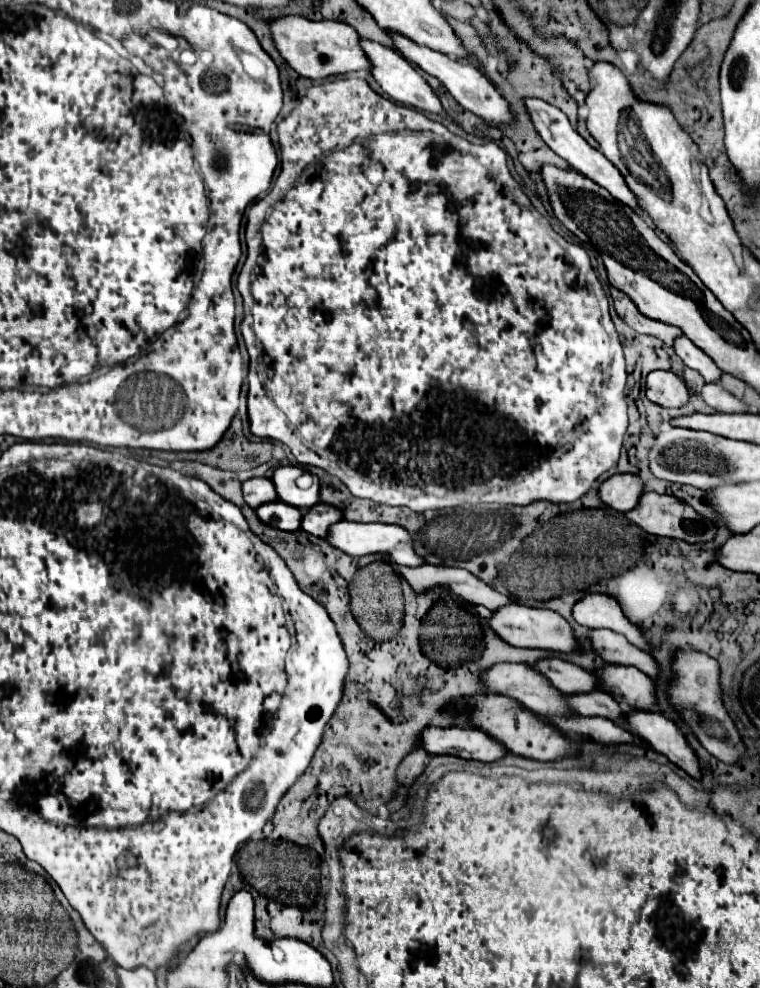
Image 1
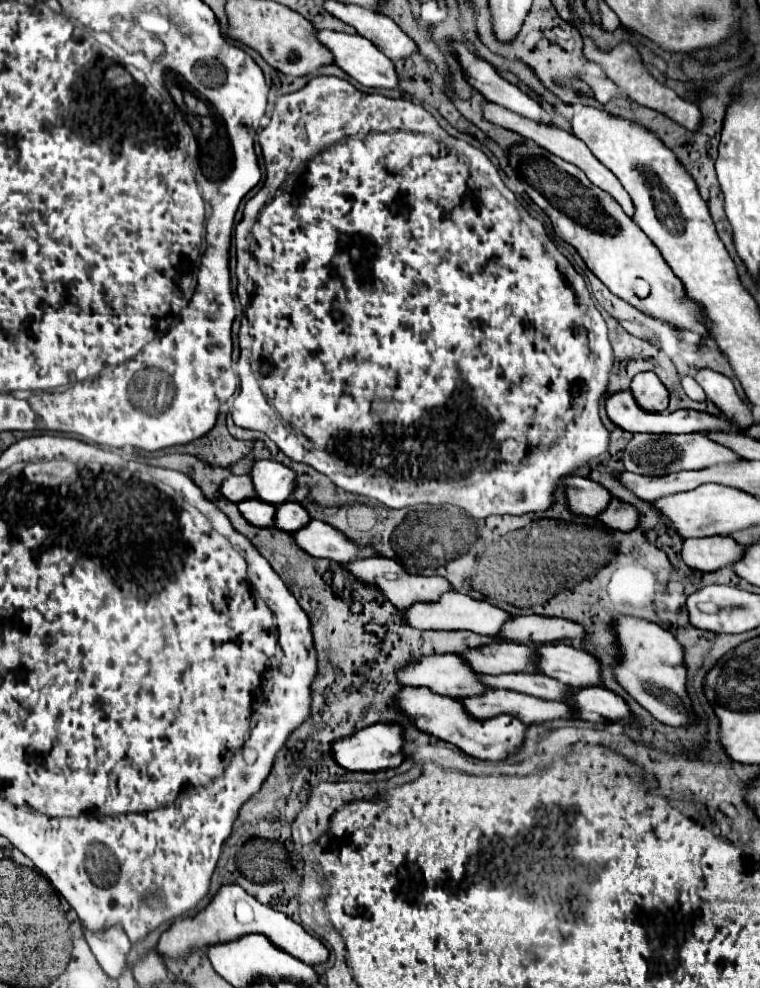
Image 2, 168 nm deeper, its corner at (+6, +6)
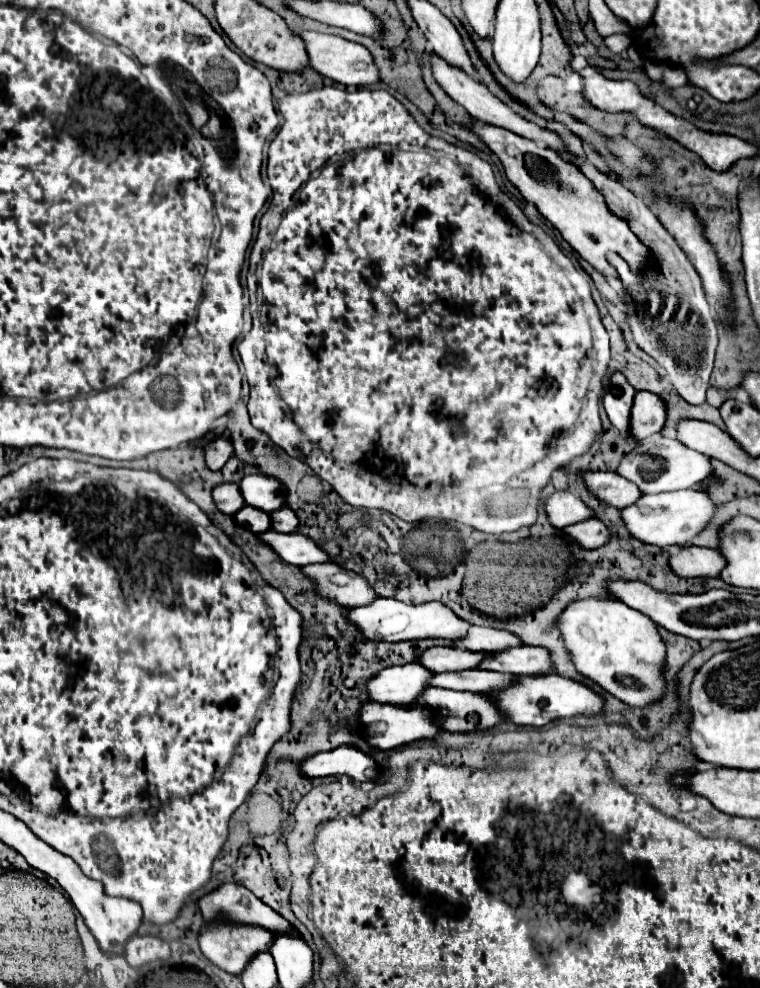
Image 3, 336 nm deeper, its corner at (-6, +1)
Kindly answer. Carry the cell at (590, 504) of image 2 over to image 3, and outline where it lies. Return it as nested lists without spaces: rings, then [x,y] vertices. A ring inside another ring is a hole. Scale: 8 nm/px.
[[[554,492],[544,498],[542,506],[548,516],[548,522],[558,530],[564,526],[576,524],[580,520],[592,518],[592,510],[570,492]]]

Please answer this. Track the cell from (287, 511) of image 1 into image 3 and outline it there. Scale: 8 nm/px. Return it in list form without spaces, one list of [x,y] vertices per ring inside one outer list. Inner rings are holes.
[[[252,506],[240,508],[240,512],[234,514],[234,520],[236,520],[236,524],[240,524],[242,528],[248,528],[254,534],[266,532],[270,528],[270,516],[266,512],[260,512],[258,508],[252,508]]]

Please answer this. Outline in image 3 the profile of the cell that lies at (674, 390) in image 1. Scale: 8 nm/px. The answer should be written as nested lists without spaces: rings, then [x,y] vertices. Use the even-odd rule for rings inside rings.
[[[636,392],[630,412],[630,436],[640,442],[662,430],[666,422],[666,406],[652,392]]]

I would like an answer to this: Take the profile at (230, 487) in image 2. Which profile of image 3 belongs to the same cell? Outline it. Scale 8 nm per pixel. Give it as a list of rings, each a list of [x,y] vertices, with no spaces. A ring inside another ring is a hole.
[[[218,484],[212,490],[212,500],[214,500],[216,508],[220,508],[220,512],[224,512],[228,516],[236,514],[244,506],[244,498],[236,484]]]

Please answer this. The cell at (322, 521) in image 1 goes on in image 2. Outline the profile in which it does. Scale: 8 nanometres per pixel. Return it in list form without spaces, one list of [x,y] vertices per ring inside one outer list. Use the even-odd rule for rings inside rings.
[[[286,501],[282,505],[278,505],[278,511],[276,511],[276,527],[282,529],[282,531],[298,531],[300,527],[308,525],[310,521],[310,515],[308,511],[304,511],[304,507],[300,507],[300,503],[296,501]]]

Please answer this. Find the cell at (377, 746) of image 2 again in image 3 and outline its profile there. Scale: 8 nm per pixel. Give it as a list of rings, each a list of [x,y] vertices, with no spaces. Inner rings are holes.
[[[340,746],[330,752],[318,752],[316,756],[308,756],[304,764],[300,764],[300,772],[306,778],[324,778],[324,776],[350,776],[358,782],[374,780],[380,770],[374,760],[354,746]]]

